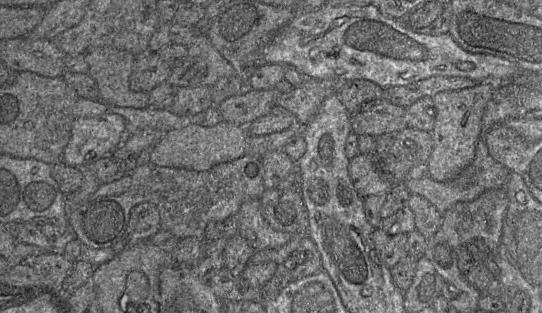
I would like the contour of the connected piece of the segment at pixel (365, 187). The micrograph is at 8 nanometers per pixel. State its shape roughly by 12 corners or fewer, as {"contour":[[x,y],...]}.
{"contour":[[374,153],[350,159],[349,175],[363,199],[388,194],[393,184],[377,172]]}

